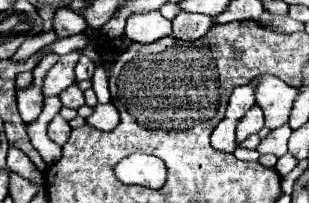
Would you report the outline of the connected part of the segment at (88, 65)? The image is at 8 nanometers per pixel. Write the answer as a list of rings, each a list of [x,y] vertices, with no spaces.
[[[82,56],[80,62],[78,62],[78,66],[76,66],[76,80],[78,82],[80,80],[90,80],[92,72],[94,72],[94,64],[86,56]]]

